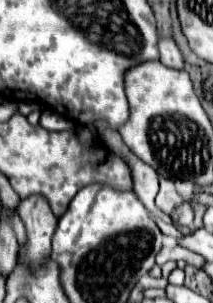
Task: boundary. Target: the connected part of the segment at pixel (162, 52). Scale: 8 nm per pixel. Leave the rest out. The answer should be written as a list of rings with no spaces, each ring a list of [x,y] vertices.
[[[159,38],[159,62],[169,68],[183,68],[183,56],[173,38]]]

